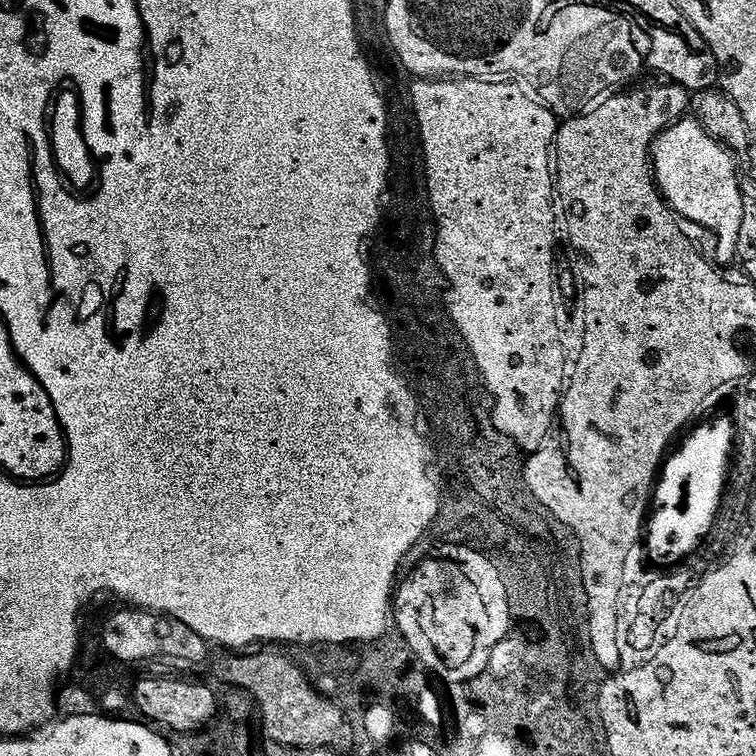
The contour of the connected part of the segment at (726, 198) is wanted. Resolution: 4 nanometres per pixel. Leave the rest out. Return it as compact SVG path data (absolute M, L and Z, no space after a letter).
M681 118L668 125L652 141L652 174L661 196L677 217L685 216L716 235L717 265L725 266L737 259L736 243L742 225L743 194L736 176L733 157L724 145L704 132L695 118Z

